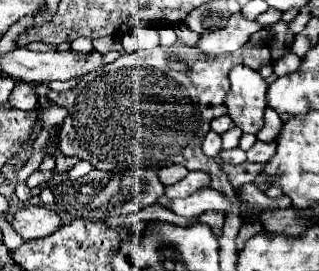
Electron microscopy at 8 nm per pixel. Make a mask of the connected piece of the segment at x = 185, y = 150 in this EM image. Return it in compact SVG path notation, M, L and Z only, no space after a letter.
M276 23L254 33L238 53L200 57L190 67L190 73L174 71L162 47L124 53L118 61L102 67L102 71L84 75L74 89L60 93L60 107L68 111L68 117L58 125L58 145L54 145L54 151L60 151L64 157L90 161L94 167L104 165L106 171L128 167L130 155L132 167L144 165L158 171L180 163L190 171L202 169L212 175L212 187L230 195L234 201L234 187L228 175L214 157L202 153L204 135L210 131L210 121L226 113L224 95L230 89L230 69L238 63L250 63L252 69L274 63L290 49L292 39L294 35L288 33L286 23Z

